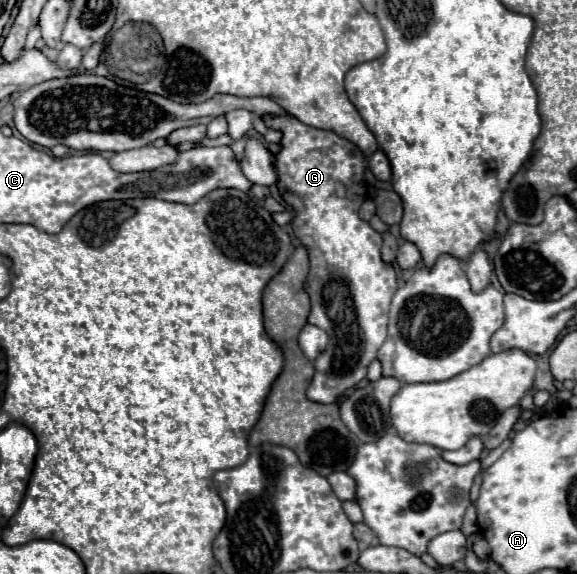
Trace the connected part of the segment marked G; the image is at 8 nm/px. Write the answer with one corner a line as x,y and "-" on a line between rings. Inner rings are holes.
264,116
263,121
266,122
266,126
280,128
284,132
284,138
280,142
282,150
276,154
278,188
286,204
294,210
292,230
310,256
310,272
304,282
304,290
312,300
312,312
308,322
322,328
328,334
326,350
318,356
318,360
314,360
316,372
306,390
306,398
320,404
332,404
344,390
366,378
370,362
376,358
378,348
386,340
388,308
394,296
394,266
384,262
380,256
382,236
358,216
360,204
366,200
368,194
364,184
364,170
368,166
368,160
360,156
360,150
352,142
340,138
338,134
306,126
294,116

